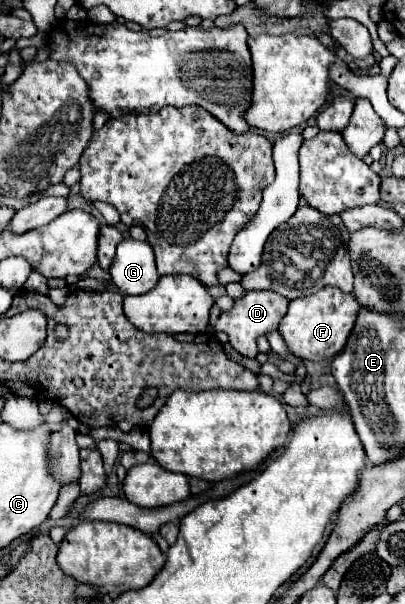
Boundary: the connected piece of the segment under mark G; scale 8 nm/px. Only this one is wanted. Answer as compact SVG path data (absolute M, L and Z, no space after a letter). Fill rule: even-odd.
M133 238L123 240L117 246L117 254L109 268L109 274L111 282L123 296L147 294L159 280L153 248L147 242L139 242Z

